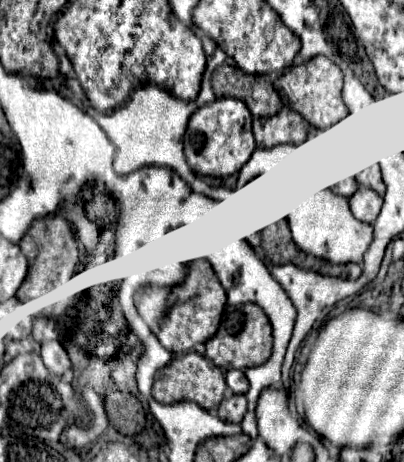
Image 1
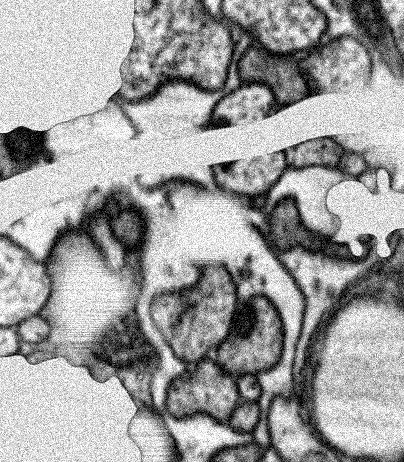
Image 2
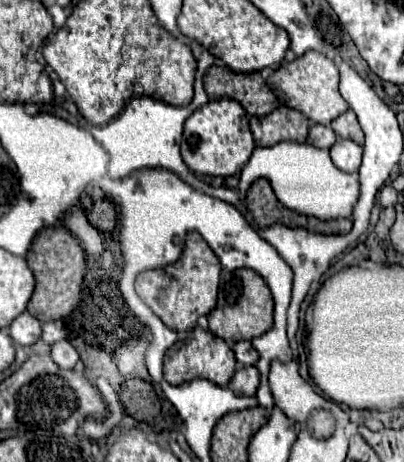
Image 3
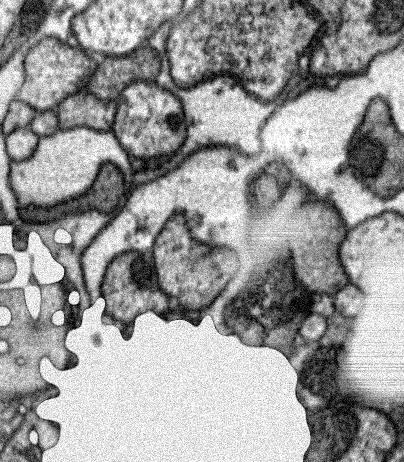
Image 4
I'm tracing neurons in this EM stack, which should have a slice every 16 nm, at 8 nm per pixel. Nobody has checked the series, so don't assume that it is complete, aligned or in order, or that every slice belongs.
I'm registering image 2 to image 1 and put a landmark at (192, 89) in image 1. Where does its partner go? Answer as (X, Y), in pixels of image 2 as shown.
(218, 79)

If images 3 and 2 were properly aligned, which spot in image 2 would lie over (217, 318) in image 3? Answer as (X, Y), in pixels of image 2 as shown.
(227, 350)

